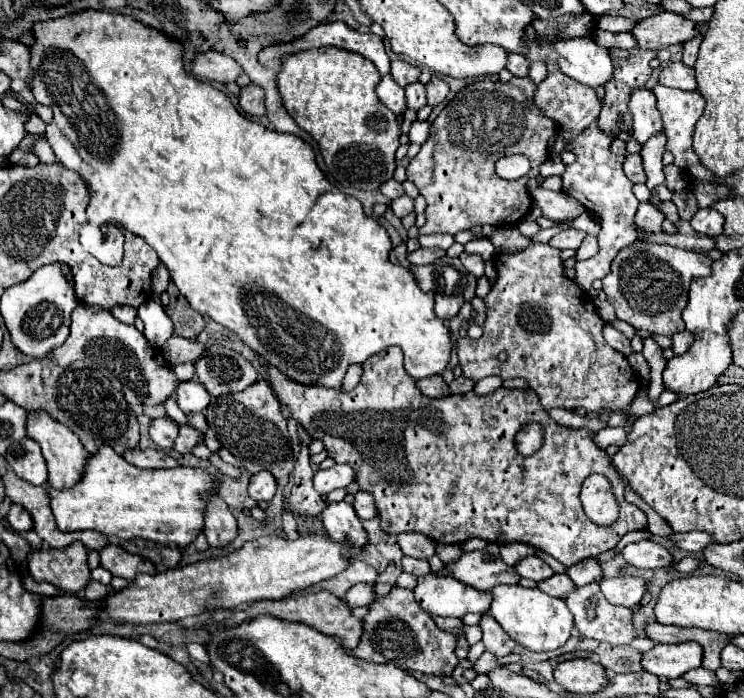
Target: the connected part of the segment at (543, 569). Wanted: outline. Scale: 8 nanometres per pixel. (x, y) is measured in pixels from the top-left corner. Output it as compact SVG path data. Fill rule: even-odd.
M524 557L518 565L516 565L516 571L522 575L522 577L528 577L528 579L534 579L534 581L544 581L548 577L554 575L552 567L546 565L540 557Z

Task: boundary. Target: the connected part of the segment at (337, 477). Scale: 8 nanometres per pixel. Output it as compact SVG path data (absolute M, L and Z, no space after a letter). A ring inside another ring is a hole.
M332 465L330 469L318 471L314 475L314 489L320 495L328 495L330 491L338 489L338 487L346 487L348 483L354 481L354 471L350 465Z

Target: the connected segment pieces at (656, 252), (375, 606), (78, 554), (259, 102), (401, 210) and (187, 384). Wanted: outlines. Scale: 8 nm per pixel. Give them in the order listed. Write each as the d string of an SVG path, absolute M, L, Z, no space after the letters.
M622 249L612 261L612 271L602 279L602 291L616 309L616 317L628 321L634 329L656 335L674 335L684 329L680 317L688 303L692 279L706 277L712 261L686 249Z
M392 587L384 597L376 595L368 609L368 615L362 619L364 633L350 655L374 663L392 663L404 671L420 671L424 675L452 675L458 665L458 657L454 653L456 637L454 633L436 627L434 619L418 607L410 589Z
M74 541L68 549L34 549L28 555L28 571L34 581L48 581L66 593L78 593L90 581L90 569L88 569L86 555L88 551L82 545L82 541Z
M248 83L246 87L240 87L238 103L240 103L240 107L246 115L266 115L262 87L258 87L254 83Z
M402 195L402 197L398 197L398 199L394 199L392 203L390 203L390 209L394 211L394 215L396 217L406 217L408 213L412 213L414 211L414 199L410 199L408 195Z
M184 381L176 389L176 401L178 407L188 413L202 413L210 405L210 393L198 381Z

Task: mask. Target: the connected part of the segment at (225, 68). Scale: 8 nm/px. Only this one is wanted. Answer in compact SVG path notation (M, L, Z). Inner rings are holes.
M218 51L198 53L192 61L192 75L204 81L218 81L218 83L236 81L240 73L242 73L242 67L234 59Z

